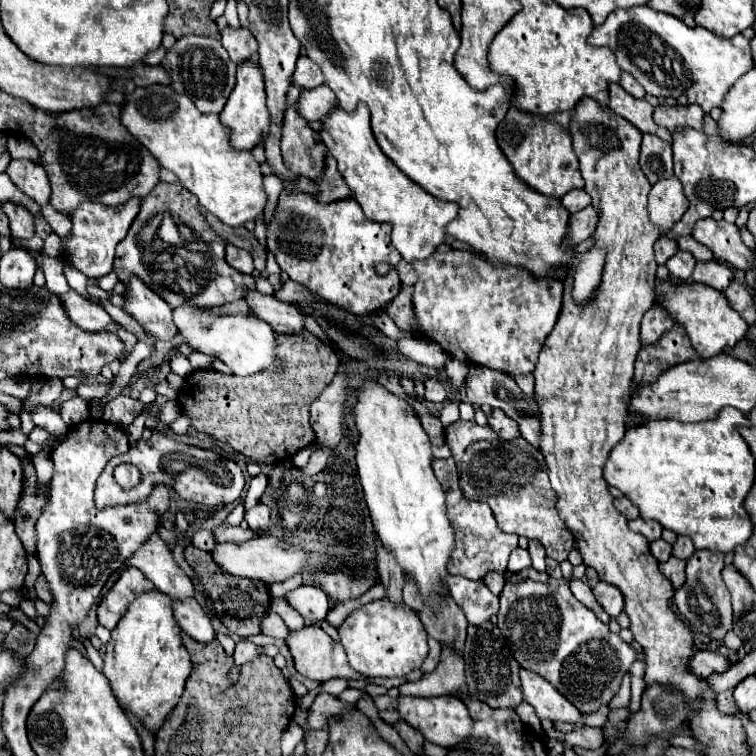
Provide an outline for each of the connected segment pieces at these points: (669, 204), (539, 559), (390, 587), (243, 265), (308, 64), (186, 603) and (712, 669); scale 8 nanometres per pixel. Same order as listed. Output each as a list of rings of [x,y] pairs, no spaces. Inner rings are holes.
[[[676,176],[668,180],[660,180],[652,186],[648,196],[648,212],[652,224],[656,224],[662,232],[668,232],[686,212],[688,200],[682,192],[682,184]]]
[[[530,540],[528,552],[530,552],[530,558],[532,558],[532,566],[538,572],[544,572],[546,570],[546,562],[544,562],[546,560],[546,552],[544,552],[544,546],[538,540]]]
[[[376,538],[376,560],[378,560],[378,574],[382,580],[382,586],[386,588],[386,596],[398,604],[402,602],[402,584],[404,584],[404,572],[396,564],[396,558],[392,552],[388,552],[382,544],[380,538]]]
[[[232,244],[226,246],[226,260],[232,268],[236,268],[242,274],[252,274],[254,272],[254,264],[252,264],[252,256],[246,250],[240,250]]]
[[[300,56],[296,64],[296,72],[292,74],[292,86],[316,88],[320,84],[324,84],[324,76],[320,68],[308,56]]]
[[[192,598],[192,600],[174,600],[172,610],[174,610],[176,622],[180,624],[180,628],[186,634],[190,634],[194,640],[198,640],[198,642],[214,640],[214,628],[210,624],[210,618],[204,612],[204,608],[196,602],[196,598]]]
[[[708,650],[696,652],[688,664],[690,664],[692,672],[700,678],[708,678],[712,674],[724,674],[730,668],[730,662],[726,656],[716,654],[716,652],[708,652]]]

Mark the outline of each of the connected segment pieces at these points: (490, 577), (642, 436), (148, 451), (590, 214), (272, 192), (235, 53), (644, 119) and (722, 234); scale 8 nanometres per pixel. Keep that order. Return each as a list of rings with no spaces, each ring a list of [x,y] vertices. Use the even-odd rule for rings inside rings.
[[[488,572],[484,578],[484,584],[498,596],[500,592],[502,592],[502,588],[504,588],[504,576],[502,574],[498,574],[498,572]]]
[[[722,408],[714,420],[704,420],[704,422],[694,422],[694,424],[684,424],[684,422],[676,422],[676,420],[652,420],[652,422],[628,428],[626,436],[612,448],[610,458],[606,460],[604,480],[610,486],[616,486],[640,510],[640,516],[644,520],[656,520],[656,522],[662,524],[662,528],[668,528],[668,530],[676,532],[678,536],[692,538],[696,548],[708,548],[708,550],[714,550],[714,552],[732,552],[736,546],[744,546],[746,540],[752,534],[752,522],[748,520],[748,512],[744,510],[742,504],[744,504],[744,498],[750,492],[752,482],[754,482],[754,458],[752,458],[752,454],[748,450],[748,444],[744,442],[744,438],[736,430],[742,424],[748,424],[748,418],[740,410],[736,410],[736,408]]]
[[[152,432],[152,436],[148,440],[138,440],[136,444],[130,446],[130,450],[126,454],[120,454],[106,464],[104,472],[100,474],[100,478],[96,482],[96,506],[106,508],[106,506],[144,500],[144,496],[148,494],[148,488],[152,484],[168,484],[168,488],[172,488],[182,500],[188,500],[188,502],[196,502],[196,504],[204,504],[204,506],[224,506],[224,504],[232,504],[240,498],[240,494],[244,490],[244,482],[246,482],[244,474],[236,462],[226,460],[210,450],[200,450],[194,446],[174,442],[172,438],[164,436],[162,432]],[[118,464],[134,464],[142,474],[140,484],[134,486],[132,490],[124,490],[122,486],[118,486],[114,480],[114,474],[112,474]]]
[[[588,206],[580,212],[574,212],[570,218],[570,242],[572,244],[580,244],[586,238],[590,238],[596,230],[598,224],[598,212],[596,208]]]
[[[270,174],[270,176],[264,176],[264,186],[266,186],[266,194],[268,194],[268,202],[266,202],[266,210],[264,210],[264,222],[270,222],[270,218],[274,214],[274,206],[278,202],[278,194],[282,192],[284,184],[278,176]]]
[[[226,28],[226,30],[222,30],[222,46],[228,50],[228,54],[230,54],[230,60],[234,62],[234,64],[240,64],[240,60],[248,60],[256,50],[258,50],[258,42],[256,42],[256,38],[252,36],[252,32],[250,30],[246,30],[246,28],[238,28],[238,30],[234,30],[234,28]]]
[[[610,84],[608,86],[610,92],[610,100],[608,100],[608,108],[614,114],[620,114],[622,118],[626,118],[628,122],[632,122],[640,132],[648,132],[648,134],[656,134],[668,142],[672,142],[672,136],[666,128],[656,126],[656,122],[652,120],[652,112],[654,108],[646,102],[646,100],[638,100],[634,96],[630,96],[620,84]]]
[[[704,218],[694,224],[692,236],[708,250],[712,250],[714,258],[724,260],[734,268],[746,270],[754,262],[754,252],[746,248],[746,244],[742,248],[740,230],[736,224],[728,224],[726,220]]]

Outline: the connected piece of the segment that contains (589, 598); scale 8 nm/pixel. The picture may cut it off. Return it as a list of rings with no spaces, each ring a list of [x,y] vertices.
[[[574,580],[574,582],[570,582],[570,590],[572,590],[572,594],[574,594],[582,604],[586,604],[586,606],[596,614],[598,620],[602,620],[604,624],[610,622],[610,616],[604,614],[604,610],[596,604],[594,594],[592,594],[592,588],[590,588],[584,580]]]

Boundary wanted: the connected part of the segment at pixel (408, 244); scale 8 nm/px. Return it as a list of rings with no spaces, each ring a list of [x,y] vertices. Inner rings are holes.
[[[358,104],[354,112],[334,108],[320,122],[320,142],[336,158],[340,174],[344,176],[356,202],[362,206],[366,218],[392,224],[392,244],[406,262],[426,260],[444,240],[444,228],[452,218],[456,218],[458,204],[434,198],[408,176],[404,176],[404,172],[400,172],[396,164],[392,164],[392,160],[380,152],[380,146],[370,130],[370,110],[366,104]]]

